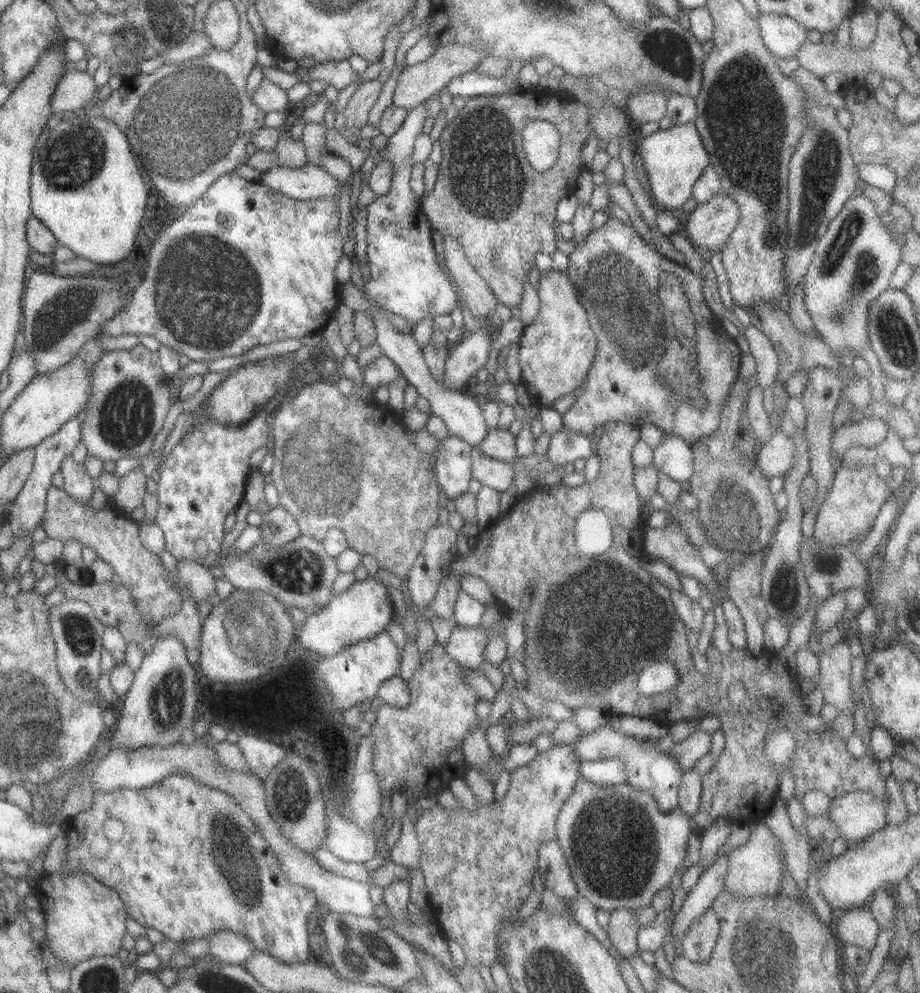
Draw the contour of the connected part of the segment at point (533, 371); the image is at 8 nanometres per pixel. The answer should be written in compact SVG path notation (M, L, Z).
M552 269L540 274L536 293L539 301L537 316L524 326L517 341L519 380L531 405L551 408L552 402L577 389L586 378L596 353L596 336L589 326L587 312L577 298L575 287L564 272Z

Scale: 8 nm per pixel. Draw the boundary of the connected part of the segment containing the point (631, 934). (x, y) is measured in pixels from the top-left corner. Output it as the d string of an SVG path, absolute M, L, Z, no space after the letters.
M617 907L609 911L605 933L611 946L621 957L626 959L637 953L635 936L638 928L637 919L630 909Z

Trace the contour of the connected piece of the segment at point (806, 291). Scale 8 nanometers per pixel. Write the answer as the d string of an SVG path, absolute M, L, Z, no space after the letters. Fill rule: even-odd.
M852 195L845 201L835 218L832 218L824 233L817 239L813 256L802 277L803 302L813 323L811 334L823 341L835 356L835 352L852 350L856 357L867 343L867 317L870 302L889 285L889 278L900 260L900 239L888 227L883 227L873 203L865 196Z

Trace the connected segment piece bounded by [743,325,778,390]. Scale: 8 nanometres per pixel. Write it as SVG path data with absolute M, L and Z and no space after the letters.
M755 326L744 327L743 336L747 341L751 358L755 362L755 384L765 389L777 379L778 358L771 341Z

